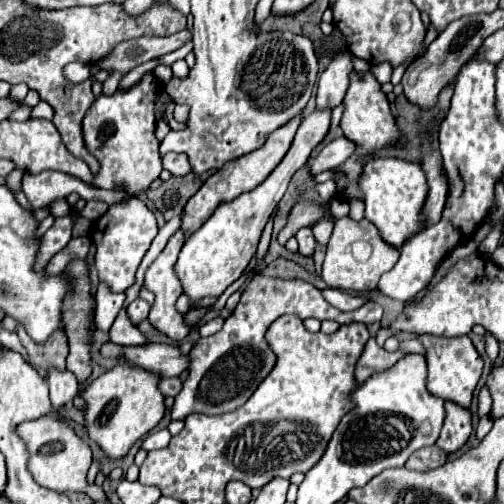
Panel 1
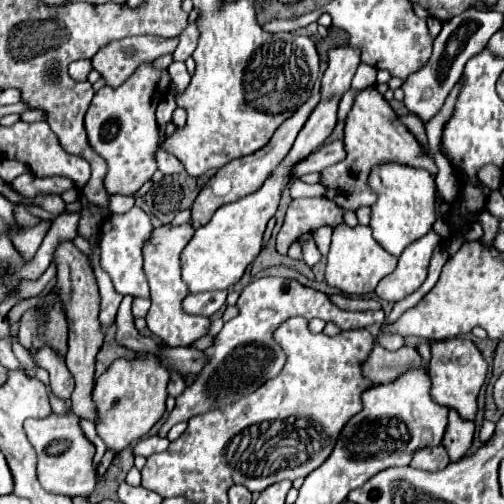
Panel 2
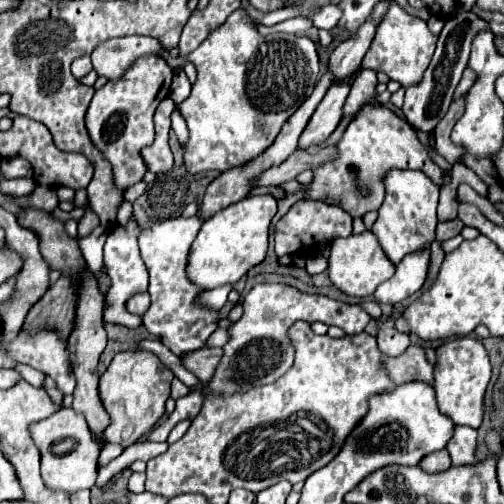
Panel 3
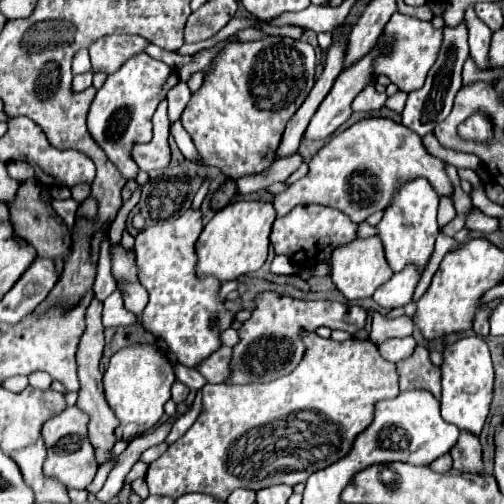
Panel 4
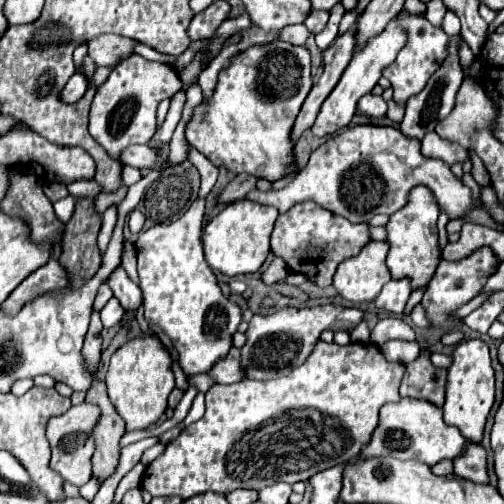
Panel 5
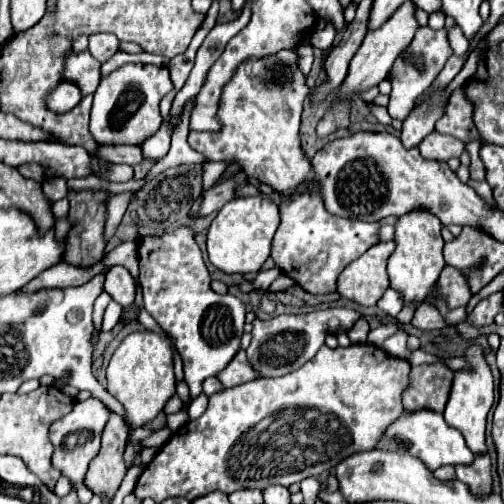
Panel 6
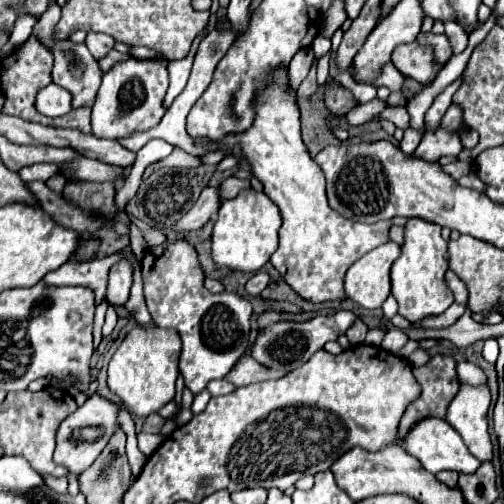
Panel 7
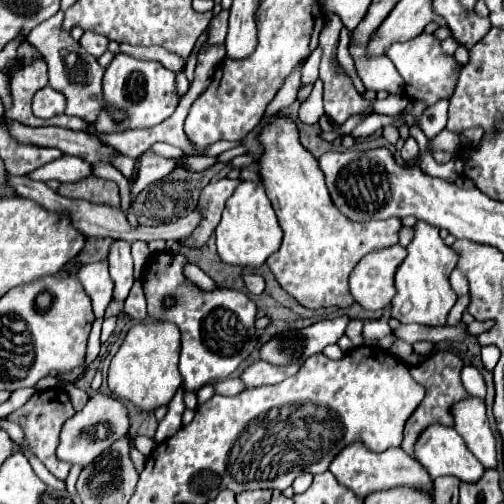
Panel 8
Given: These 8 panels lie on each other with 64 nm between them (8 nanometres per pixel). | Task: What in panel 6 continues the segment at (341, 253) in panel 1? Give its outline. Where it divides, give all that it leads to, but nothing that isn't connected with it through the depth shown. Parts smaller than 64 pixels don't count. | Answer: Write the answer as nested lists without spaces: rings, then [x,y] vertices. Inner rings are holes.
[[[378,242],[356,262],[350,262],[338,276],[338,294],[362,306],[374,306],[390,286],[386,262],[392,248],[392,242]]]

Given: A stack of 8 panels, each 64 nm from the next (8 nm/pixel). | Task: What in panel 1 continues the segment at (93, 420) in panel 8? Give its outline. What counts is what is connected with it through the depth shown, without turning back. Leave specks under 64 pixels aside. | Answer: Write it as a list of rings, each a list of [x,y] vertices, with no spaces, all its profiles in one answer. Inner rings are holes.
[[[48,414],[36,420],[22,422],[16,428],[16,432],[24,440],[26,450],[28,450],[28,470],[40,486],[56,490],[56,492],[66,492],[66,490],[86,492],[94,502],[108,502],[108,496],[104,494],[102,488],[98,488],[96,484],[90,486],[86,482],[86,472],[92,462],[92,452],[88,444],[84,444],[68,424]]]

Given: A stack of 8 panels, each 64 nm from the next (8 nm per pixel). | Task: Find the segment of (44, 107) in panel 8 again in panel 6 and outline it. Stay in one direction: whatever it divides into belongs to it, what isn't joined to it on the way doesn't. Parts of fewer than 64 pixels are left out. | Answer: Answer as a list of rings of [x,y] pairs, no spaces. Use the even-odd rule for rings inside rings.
[[[72,80],[60,82],[52,90],[52,96],[48,96],[48,106],[54,108],[54,110],[60,110],[60,112],[66,112],[66,110],[74,108],[78,102],[80,102],[80,88]]]

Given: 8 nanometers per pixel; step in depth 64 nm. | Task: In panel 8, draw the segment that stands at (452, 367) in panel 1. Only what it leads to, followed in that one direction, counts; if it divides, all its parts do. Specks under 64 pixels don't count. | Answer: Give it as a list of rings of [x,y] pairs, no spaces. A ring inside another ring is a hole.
[[[466,396],[452,406],[454,430],[464,438],[468,450],[486,468],[496,468],[496,440],[486,418],[486,402],[478,396]]]

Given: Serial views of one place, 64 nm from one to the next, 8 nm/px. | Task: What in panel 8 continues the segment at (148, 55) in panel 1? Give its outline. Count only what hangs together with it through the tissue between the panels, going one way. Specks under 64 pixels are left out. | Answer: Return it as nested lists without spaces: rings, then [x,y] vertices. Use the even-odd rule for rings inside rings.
[[[84,32],[84,36],[80,38],[80,44],[84,46],[86,52],[90,52],[94,58],[100,58],[106,50],[108,50],[108,38],[96,32]]]

